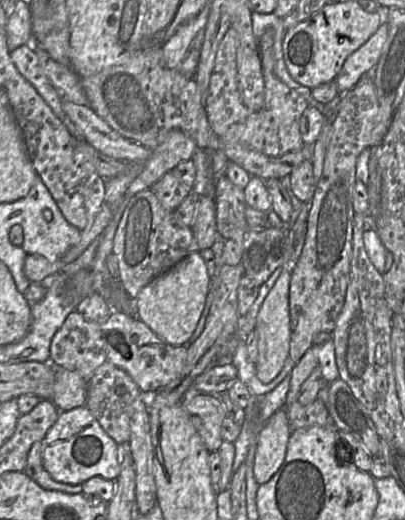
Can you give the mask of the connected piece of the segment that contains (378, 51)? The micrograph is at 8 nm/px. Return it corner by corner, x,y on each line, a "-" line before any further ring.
388,23
381,24
368,41
345,60
335,78
339,94
351,90
364,75
371,74
382,54
388,31

